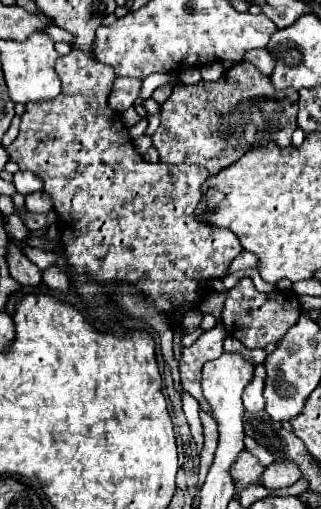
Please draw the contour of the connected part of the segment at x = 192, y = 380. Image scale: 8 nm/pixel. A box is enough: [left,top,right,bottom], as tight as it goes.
[179,322,227,417]

